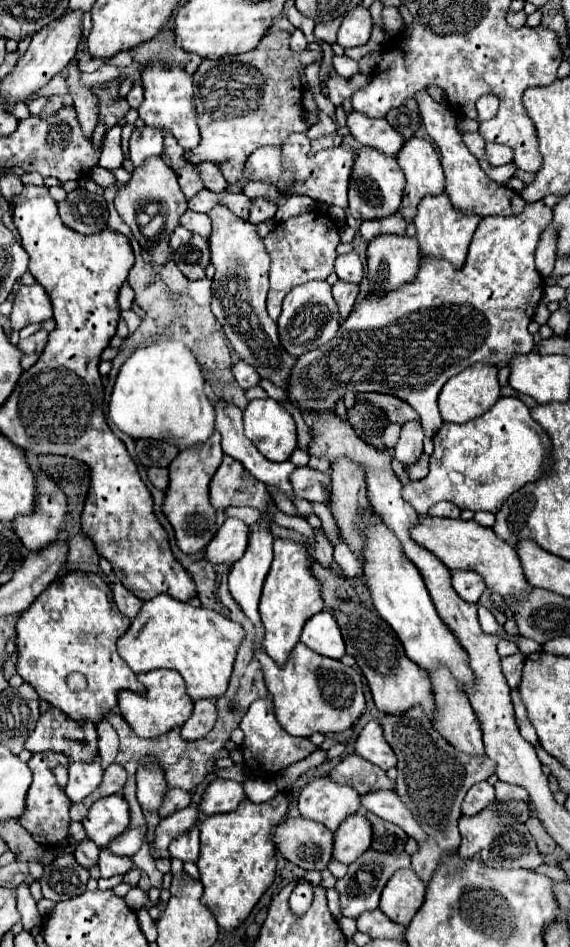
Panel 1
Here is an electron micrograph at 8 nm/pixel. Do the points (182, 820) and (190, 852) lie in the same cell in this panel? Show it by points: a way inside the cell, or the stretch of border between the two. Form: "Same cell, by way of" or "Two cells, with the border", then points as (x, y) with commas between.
Two cells, with the border (170, 858), (168, 850), (171, 841), (183, 836), (183, 833), (186, 833), (199, 823)

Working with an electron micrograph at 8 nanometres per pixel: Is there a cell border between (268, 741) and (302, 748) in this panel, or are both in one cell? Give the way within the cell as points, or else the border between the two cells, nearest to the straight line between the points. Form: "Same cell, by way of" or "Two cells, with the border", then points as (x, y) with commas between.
Same cell, by way of (286, 743)

